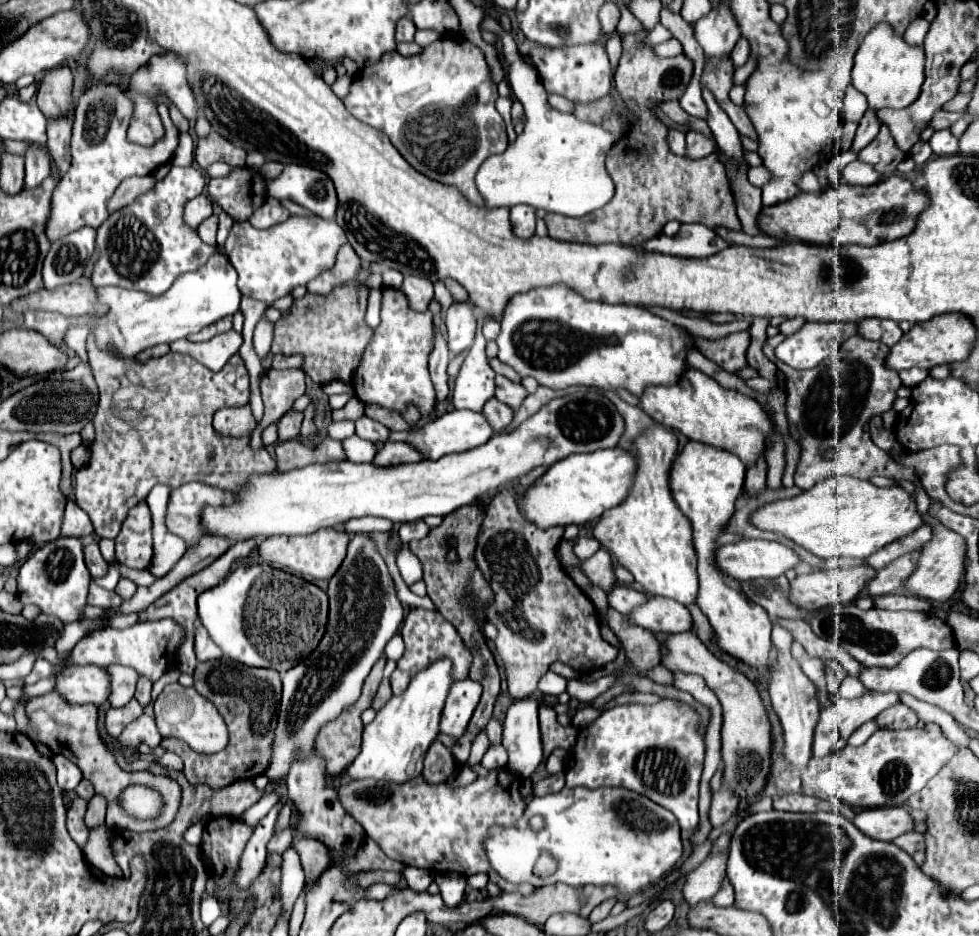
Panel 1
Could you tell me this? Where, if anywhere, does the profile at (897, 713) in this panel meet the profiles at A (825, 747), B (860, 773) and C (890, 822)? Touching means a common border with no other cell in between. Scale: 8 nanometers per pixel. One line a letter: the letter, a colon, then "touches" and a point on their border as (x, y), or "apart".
A: touches (887, 708)
B: touches (899, 729)
C: apart

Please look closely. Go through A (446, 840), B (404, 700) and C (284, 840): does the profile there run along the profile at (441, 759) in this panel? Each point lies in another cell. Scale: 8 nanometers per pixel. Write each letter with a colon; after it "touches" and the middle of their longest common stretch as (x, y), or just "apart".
A: touches (431, 783)
B: touches (425, 754)
C: apart

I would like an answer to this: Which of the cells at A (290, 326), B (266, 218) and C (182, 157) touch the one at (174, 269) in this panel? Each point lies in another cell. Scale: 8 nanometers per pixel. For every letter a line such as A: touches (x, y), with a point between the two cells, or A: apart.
A: apart
B: apart
C: touches (181, 166)

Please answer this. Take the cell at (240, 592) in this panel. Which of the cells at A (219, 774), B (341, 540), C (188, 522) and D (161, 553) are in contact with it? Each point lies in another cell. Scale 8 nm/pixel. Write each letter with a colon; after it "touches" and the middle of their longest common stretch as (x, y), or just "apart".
A: touches (242, 662)
B: touches (268, 563)
C: apart
D: apart

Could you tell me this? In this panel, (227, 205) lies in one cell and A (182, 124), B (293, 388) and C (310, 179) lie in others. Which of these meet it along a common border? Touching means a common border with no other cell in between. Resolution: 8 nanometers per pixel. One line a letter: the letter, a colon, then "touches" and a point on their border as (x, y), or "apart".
A: apart
B: apart
C: touches (265, 188)

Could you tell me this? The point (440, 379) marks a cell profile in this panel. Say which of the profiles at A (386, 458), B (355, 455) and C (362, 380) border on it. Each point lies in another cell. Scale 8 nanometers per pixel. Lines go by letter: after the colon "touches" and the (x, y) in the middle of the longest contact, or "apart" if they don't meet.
A: apart
B: apart
C: touches (428, 367)

